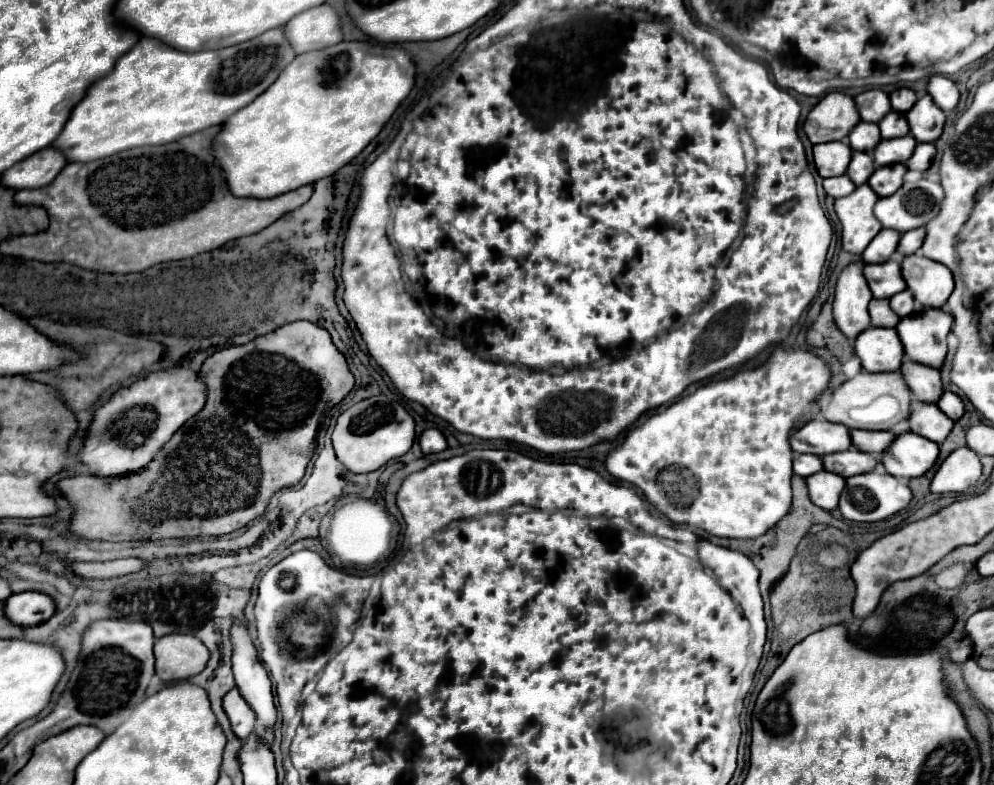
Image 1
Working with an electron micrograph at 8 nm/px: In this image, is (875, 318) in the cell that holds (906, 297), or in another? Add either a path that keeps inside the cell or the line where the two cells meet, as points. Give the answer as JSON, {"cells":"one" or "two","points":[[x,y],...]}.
{"cells":"two","points":[[888,297],[890,307],[894,310],[894,313],[896,313],[896,315],[898,315],[898,317],[901,318]]}

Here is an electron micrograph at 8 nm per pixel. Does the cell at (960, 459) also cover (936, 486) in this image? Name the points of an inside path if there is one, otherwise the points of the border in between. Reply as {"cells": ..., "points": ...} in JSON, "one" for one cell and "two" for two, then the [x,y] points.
{"cells":"one","points":[[953,476]]}

